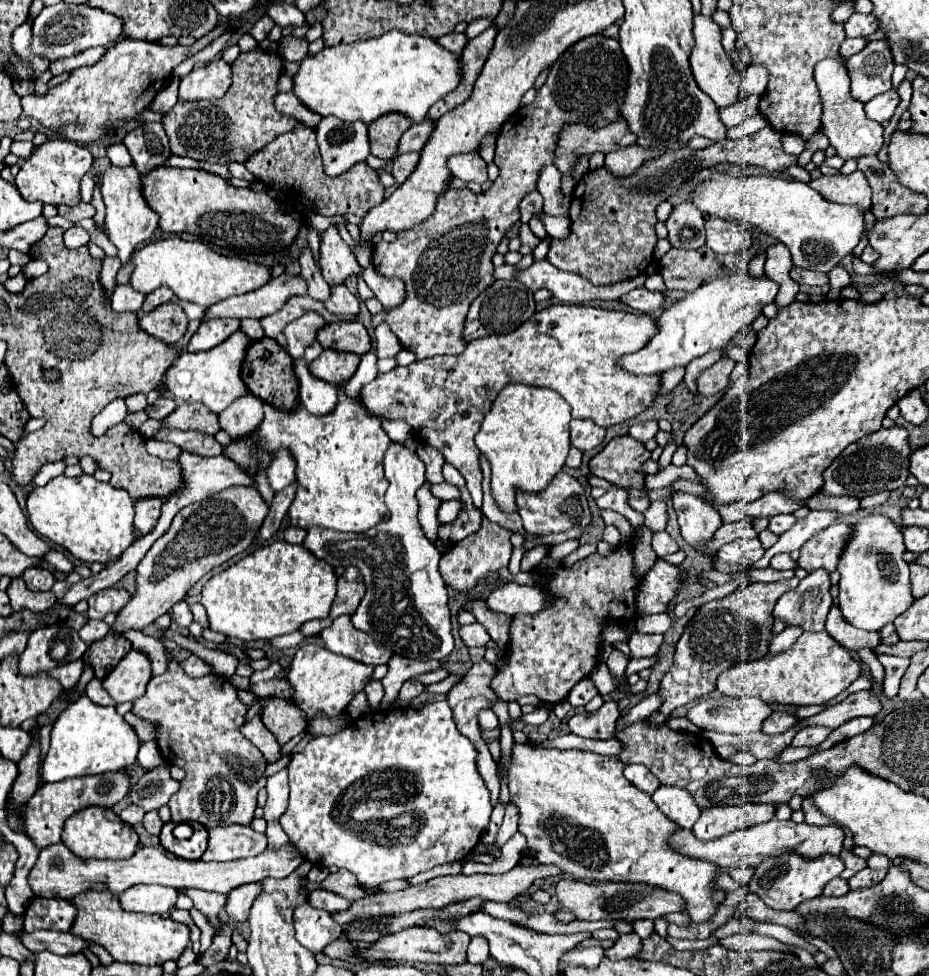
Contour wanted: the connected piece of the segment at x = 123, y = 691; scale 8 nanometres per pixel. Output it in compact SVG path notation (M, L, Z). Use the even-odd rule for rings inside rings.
M131 649L119 665L103 679L103 687L115 699L115 703L135 701L145 693L145 687L151 679L151 661L139 651Z

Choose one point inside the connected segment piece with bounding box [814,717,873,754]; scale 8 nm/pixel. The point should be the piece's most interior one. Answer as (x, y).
(858, 725)

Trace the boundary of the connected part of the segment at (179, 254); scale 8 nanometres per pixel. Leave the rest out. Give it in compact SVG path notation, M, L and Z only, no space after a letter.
M179 237L153 241L141 249L137 249L131 257L135 269L131 273L131 287L141 293L151 293L157 287L167 285L175 297L197 303L201 307L209 307L217 301L223 301L231 295L243 295L263 287L269 281L269 269L241 257L225 257L211 251L207 245L199 241L185 241Z

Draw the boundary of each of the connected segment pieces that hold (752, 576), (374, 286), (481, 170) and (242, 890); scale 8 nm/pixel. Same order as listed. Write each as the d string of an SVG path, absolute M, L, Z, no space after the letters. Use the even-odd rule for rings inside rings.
M768 567L767 569L750 569L747 575L750 583L769 583L781 581L781 579L791 579L795 575L795 571L775 571L775 569Z
M373 267L363 269L363 279L373 291L373 295L383 303L383 307L397 307L405 297L405 287L401 279L387 279L379 275Z
M465 153L465 155L455 155L449 159L449 169L455 177L463 181L475 181L479 185L487 183L487 163L483 161L481 155Z
M249 883L233 889L229 893L229 901L225 905L225 913L231 921L243 923L249 917L249 909L253 905L253 899L261 893L261 883Z

